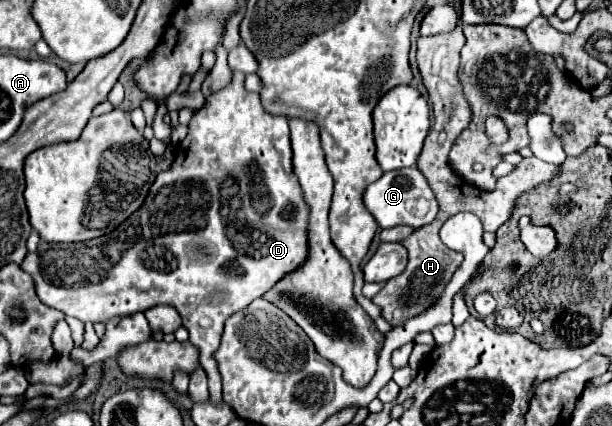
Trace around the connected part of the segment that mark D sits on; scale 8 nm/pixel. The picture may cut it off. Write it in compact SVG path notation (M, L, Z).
M233 72L231 84L225 86L221 92L207 98L205 106L191 118L189 134L177 146L175 160L173 160L171 168L157 174L157 180L153 182L153 188L149 188L149 196L145 198L145 204L141 204L141 208L137 212L133 212L133 216L129 216L129 220L119 224L111 234L101 236L101 238L93 238L93 240L87 240L87 242L75 242L75 244L41 242L39 248L35 252L27 252L25 260L21 262L21 268L25 268L25 272L29 272L33 276L39 300L43 304L47 304L49 308L55 308L55 310L59 310L67 316L73 316L81 322L107 322L113 316L129 316L129 314L135 314L135 312L145 312L145 310L159 306L159 304L175 306L181 320L183 320L183 326L189 332L189 340L201 350L201 356L207 358L207 366L203 370L209 376L210 399L216 404L222 402L222 384L219 372L217 372L217 364L213 360L213 352L219 348L219 340L221 340L225 320L231 314L239 312L241 308L249 306L263 292L273 288L273 284L277 280L281 280L287 272L293 272L297 266L301 266L301 262L307 256L307 216L309 216L309 208L303 202L303 194L301 194L297 176L293 174L293 166L291 166L291 144L289 144L287 118L267 114L263 110L261 102L259 102L259 94L247 92L243 88L243 78L245 78L245 74Z

